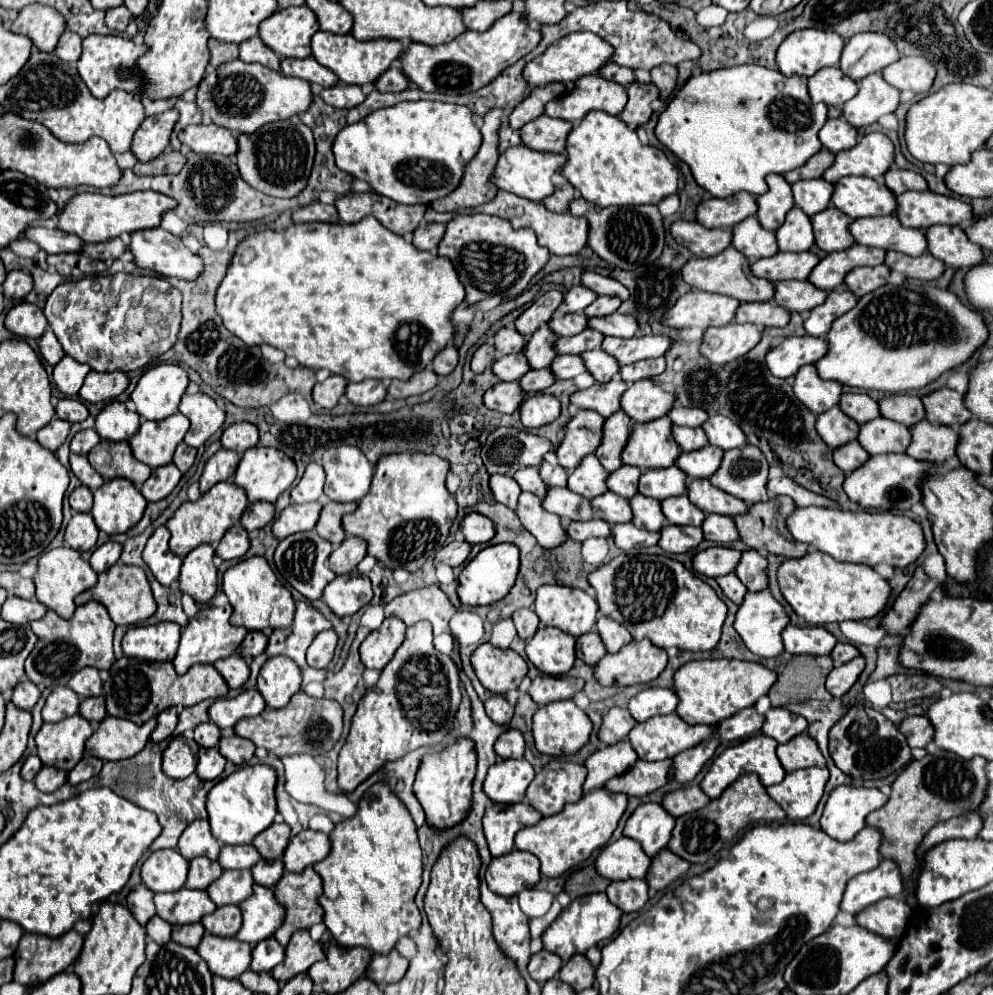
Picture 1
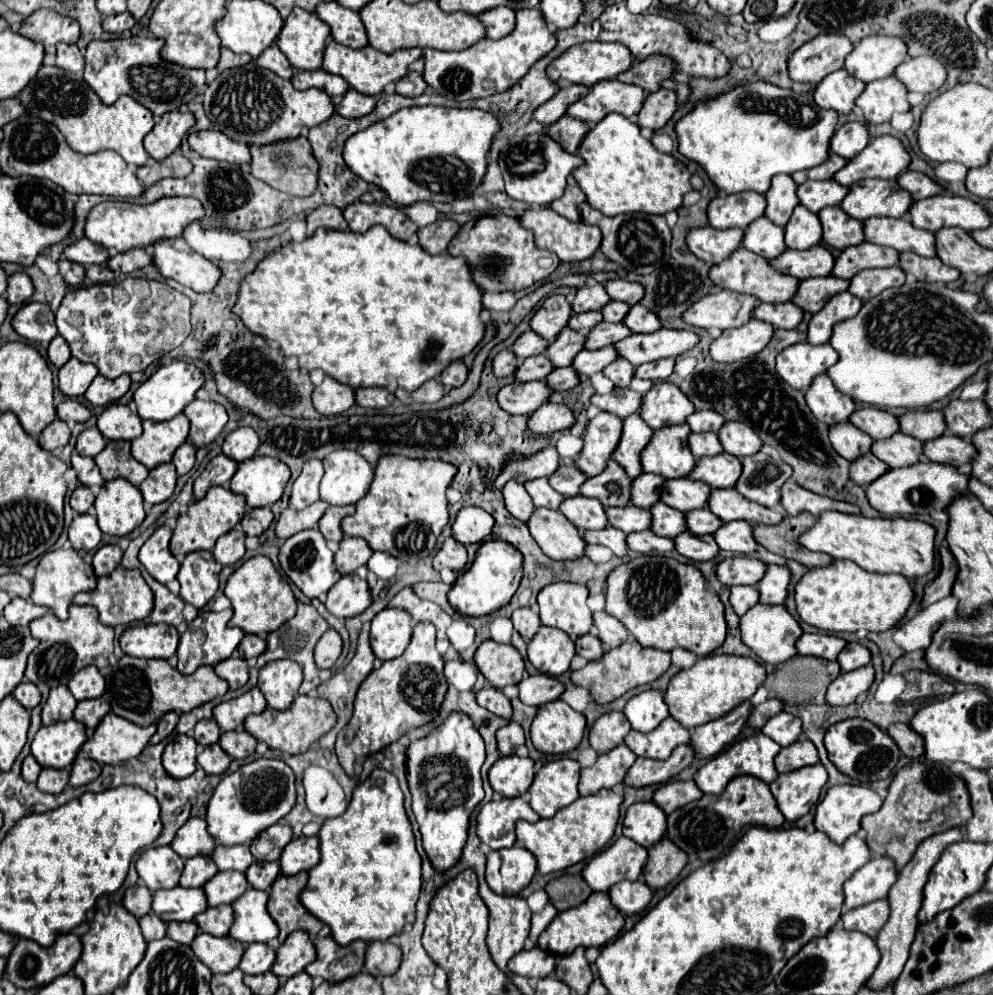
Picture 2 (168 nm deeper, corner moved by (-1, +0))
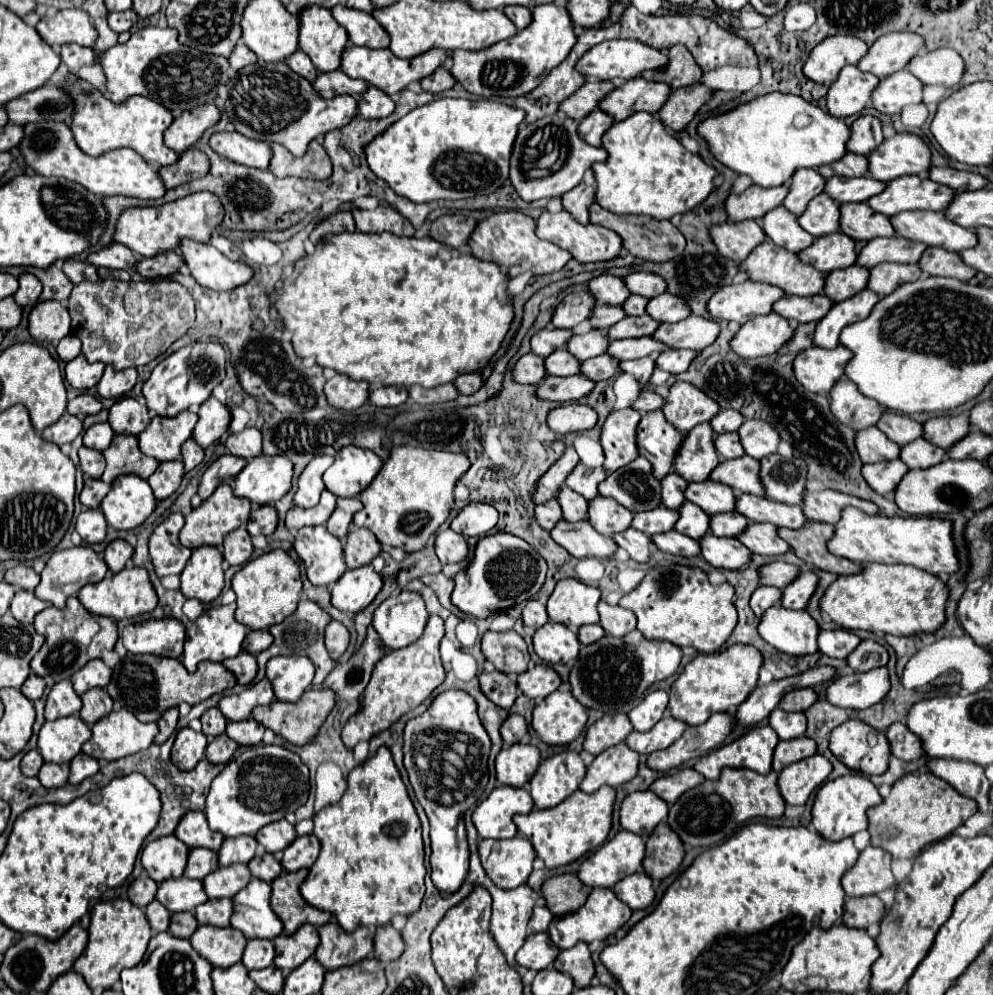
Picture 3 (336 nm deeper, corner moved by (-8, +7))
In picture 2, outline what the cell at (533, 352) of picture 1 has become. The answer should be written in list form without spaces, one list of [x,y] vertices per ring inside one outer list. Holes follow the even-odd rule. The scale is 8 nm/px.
[[[564,327],[556,337],[556,341],[552,341],[546,347],[544,355],[550,359],[554,367],[568,367],[572,363],[572,355],[582,351],[582,343],[584,343],[582,333],[576,333],[570,327]]]

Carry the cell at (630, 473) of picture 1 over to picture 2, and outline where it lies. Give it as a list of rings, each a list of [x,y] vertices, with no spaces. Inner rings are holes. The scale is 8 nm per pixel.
[[[640,473],[636,479],[632,479],[632,505],[648,509],[654,505],[656,493],[660,491],[660,485],[664,483],[664,477],[654,473]]]

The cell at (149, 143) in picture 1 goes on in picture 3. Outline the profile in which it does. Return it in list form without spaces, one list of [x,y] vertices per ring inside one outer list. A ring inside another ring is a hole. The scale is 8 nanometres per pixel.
[[[215,104],[197,106],[195,110],[187,110],[187,114],[181,114],[173,120],[173,124],[167,128],[165,142],[173,150],[187,152],[207,128],[215,126],[221,120],[221,110]]]

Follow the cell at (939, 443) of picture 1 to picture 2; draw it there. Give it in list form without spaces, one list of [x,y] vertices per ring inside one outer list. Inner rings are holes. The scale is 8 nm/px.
[[[940,435],[928,443],[924,443],[924,457],[936,463],[948,463],[948,465],[962,465],[970,463],[976,455],[976,447],[970,439],[956,437],[956,435]]]

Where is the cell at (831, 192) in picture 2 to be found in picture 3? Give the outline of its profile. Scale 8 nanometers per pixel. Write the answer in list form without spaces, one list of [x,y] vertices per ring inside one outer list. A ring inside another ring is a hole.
[[[861,176],[861,178],[829,178],[825,192],[831,194],[837,202],[867,202],[869,198],[881,194],[885,190],[885,182],[879,182],[871,176]]]

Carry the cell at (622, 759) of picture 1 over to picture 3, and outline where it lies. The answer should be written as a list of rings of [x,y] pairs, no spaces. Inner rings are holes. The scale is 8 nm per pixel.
[[[623,742],[617,746],[611,746],[603,750],[591,766],[587,768],[587,776],[583,778],[579,790],[591,794],[599,790],[601,786],[613,786],[617,788],[623,782],[629,782],[637,776],[641,756],[635,754],[631,748],[627,748]]]

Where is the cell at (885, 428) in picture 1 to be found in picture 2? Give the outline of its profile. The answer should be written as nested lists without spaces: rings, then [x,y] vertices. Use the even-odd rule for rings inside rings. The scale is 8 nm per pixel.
[[[898,431],[886,439],[874,441],[872,455],[876,455],[888,467],[906,467],[922,459],[922,445],[924,443],[920,439]]]

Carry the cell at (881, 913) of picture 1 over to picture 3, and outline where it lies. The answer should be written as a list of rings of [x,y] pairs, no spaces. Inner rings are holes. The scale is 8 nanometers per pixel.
[[[877,896],[847,898],[845,912],[843,912],[843,924],[851,928],[867,928],[869,924],[879,922],[883,914],[885,914],[885,906]]]

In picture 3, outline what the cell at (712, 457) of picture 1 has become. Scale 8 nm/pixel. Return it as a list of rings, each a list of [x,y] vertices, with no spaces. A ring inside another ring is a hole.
[[[751,456],[723,460],[711,474],[711,480],[721,482],[743,494],[753,494],[753,496],[765,498],[765,488],[759,478],[759,460],[755,460]]]

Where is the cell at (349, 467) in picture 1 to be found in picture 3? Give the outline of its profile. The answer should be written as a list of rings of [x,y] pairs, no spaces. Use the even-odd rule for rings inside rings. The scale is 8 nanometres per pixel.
[[[345,446],[335,454],[335,462],[325,470],[323,484],[341,498],[359,496],[381,470],[381,458],[359,446]]]

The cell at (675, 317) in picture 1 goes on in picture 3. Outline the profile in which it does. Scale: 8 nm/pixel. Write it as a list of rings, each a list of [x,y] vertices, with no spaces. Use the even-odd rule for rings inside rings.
[[[749,280],[743,284],[723,286],[713,294],[707,310],[715,320],[735,320],[743,324],[753,316],[769,314],[773,310],[773,304],[783,296],[785,292],[779,286]]]

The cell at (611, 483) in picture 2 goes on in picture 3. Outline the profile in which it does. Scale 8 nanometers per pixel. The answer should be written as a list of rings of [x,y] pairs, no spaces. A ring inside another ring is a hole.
[[[643,456],[611,472],[609,478],[599,484],[599,494],[617,500],[631,512],[655,510],[661,506],[661,482],[653,476],[651,462]]]

